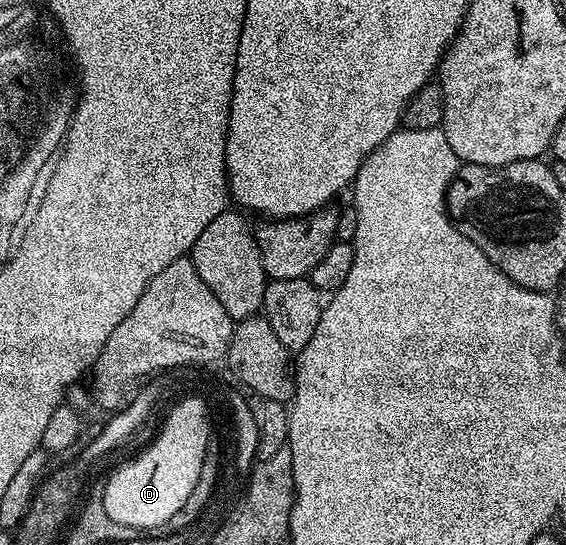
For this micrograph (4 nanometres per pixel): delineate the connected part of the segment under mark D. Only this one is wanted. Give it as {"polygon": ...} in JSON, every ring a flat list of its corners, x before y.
{"polygon":[[182,399,168,408,168,414,160,424,161,432,152,436,151,442,140,453,134,454,130,461,122,462,117,472,105,483,105,492,100,492,99,498,106,509,107,515,121,525,134,529,141,527,161,527,177,518,179,509,191,497,191,489,195,489,195,481,199,481,199,473,207,466,205,454,209,451,209,427,211,428,211,411,205,408,201,399]]}

